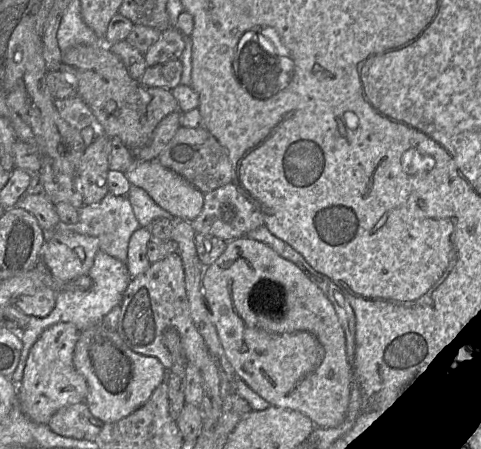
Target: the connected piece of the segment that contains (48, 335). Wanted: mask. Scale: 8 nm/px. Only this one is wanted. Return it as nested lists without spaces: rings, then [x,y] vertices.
[[[59,322],[45,329],[28,354],[24,376],[18,386],[18,398],[24,415],[47,425],[61,408],[83,402],[88,394],[85,378],[75,369],[73,355],[81,330],[70,322]]]

